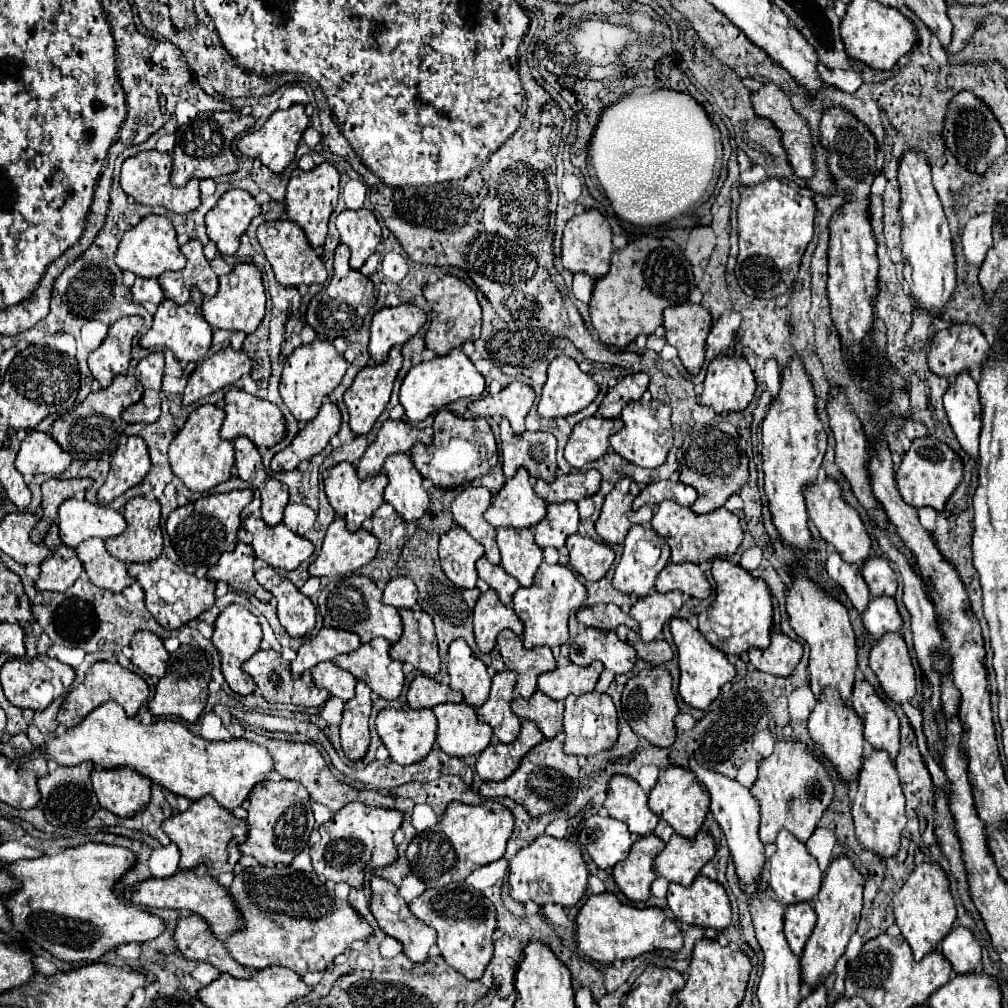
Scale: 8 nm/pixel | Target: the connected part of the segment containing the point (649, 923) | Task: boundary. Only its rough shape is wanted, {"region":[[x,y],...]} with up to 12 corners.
{"region":[[590,895],[576,917],[576,947],[598,963],[682,935],[660,907]]}

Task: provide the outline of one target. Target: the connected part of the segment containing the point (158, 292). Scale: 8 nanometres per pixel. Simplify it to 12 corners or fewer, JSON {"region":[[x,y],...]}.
{"region":[[136,277],[130,289],[136,303],[160,305],[164,299],[156,279]]}

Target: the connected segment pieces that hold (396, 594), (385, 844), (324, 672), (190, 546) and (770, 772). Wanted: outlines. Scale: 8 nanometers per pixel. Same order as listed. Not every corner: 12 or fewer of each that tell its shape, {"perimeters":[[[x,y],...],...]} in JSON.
{"perimeters":[[[408,577],[392,579],[382,601],[396,609],[412,609],[418,589]],[[344,805],[310,847],[314,871],[362,889],[398,855],[402,813]],[[336,663],[312,669],[314,685],[350,701],[356,677]],[[252,491],[216,493],[170,513],[184,565],[210,567],[238,543]],[[804,743],[758,767],[760,841],[806,843],[834,797]]]}

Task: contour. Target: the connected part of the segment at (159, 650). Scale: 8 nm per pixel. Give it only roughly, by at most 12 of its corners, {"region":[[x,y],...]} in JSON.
{"region":[[152,631],[130,643],[132,663],[150,677],[166,673],[168,651]]}

